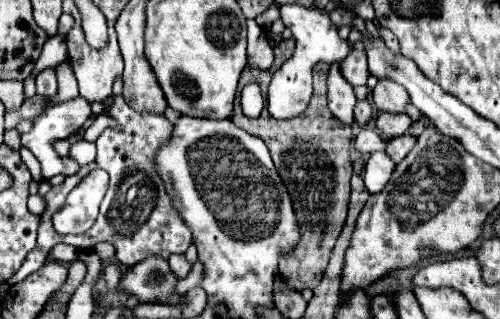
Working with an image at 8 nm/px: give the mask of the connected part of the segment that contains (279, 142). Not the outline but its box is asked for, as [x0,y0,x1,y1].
[232,84,352,290]

